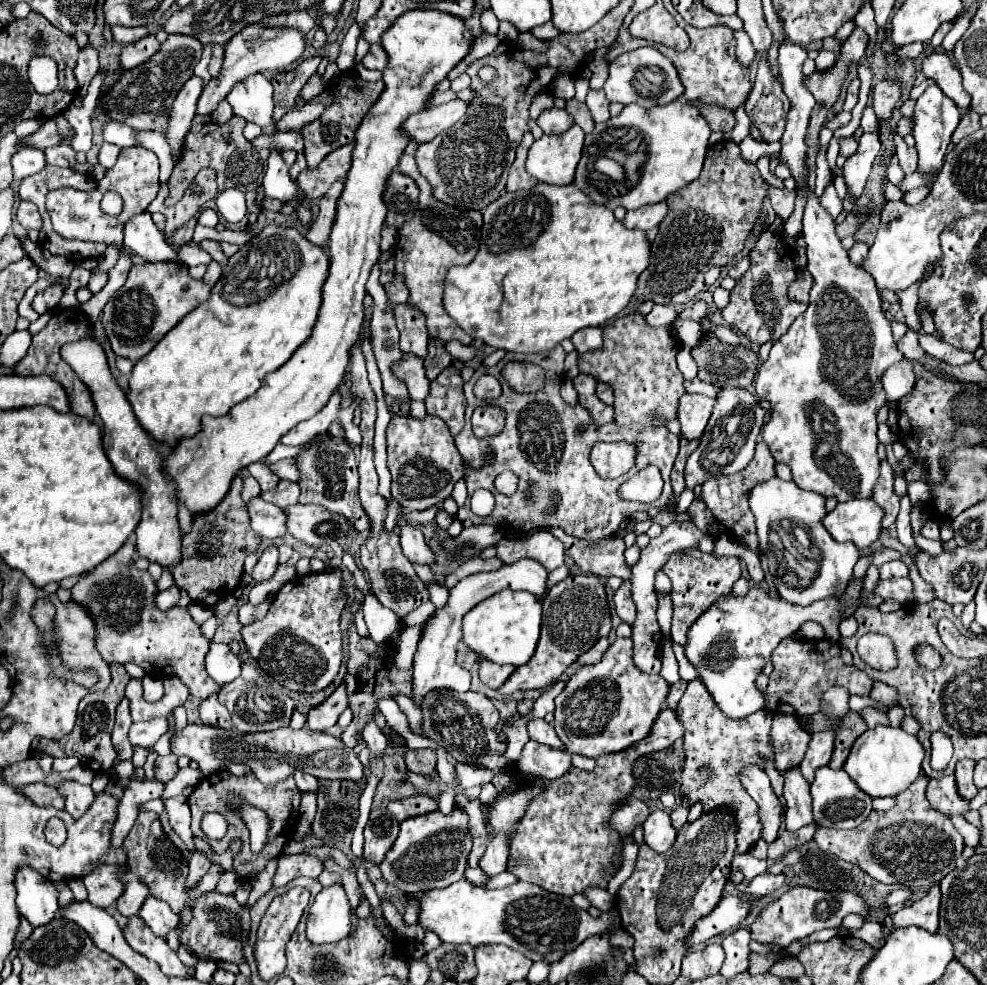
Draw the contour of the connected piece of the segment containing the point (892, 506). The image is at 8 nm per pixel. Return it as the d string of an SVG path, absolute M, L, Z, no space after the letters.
M881 460L881 476L879 476L879 482L875 486L873 500L884 510L882 529L887 530L899 514L899 498L893 492L893 470L891 470L887 460Z

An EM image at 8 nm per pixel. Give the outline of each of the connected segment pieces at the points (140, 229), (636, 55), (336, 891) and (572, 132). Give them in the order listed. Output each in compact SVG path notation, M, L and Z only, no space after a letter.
M149 212L133 216L123 228L125 246L147 262L167 262L177 260L175 248L163 240L163 232L155 226Z
M653 46L637 48L631 52L621 54L609 64L609 78L603 86L609 102L621 102L621 104L639 104L643 108L661 106L677 100L683 94L683 84L679 82L679 76L675 72L675 66Z
M343 886L323 888L309 908L307 940L311 944L329 944L345 938L351 928L351 904Z
M577 124L563 134L543 134L529 148L527 172L545 184L571 184L581 158L583 138L585 134Z

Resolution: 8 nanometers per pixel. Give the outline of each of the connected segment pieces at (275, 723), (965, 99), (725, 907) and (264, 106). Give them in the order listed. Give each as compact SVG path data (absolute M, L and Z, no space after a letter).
M243 664L241 676L231 684L221 686L219 702L231 712L233 728L239 732L267 732L283 728L289 726L293 714L293 698L289 696L287 688L251 664Z
M931 52L921 60L921 72L925 78L933 78L935 84L959 106L967 108L971 104L971 96L963 90L961 72L953 68L951 60L943 52Z
M725 896L717 904L715 912L711 912L711 916L705 916L703 920L699 920L699 924L695 924L695 932L691 932L691 936L687 938L687 944L695 948L721 932L731 932L739 928L747 912L749 912L749 902L745 898Z
M251 74L227 94L227 102L231 104L237 116L243 116L249 122L255 122L263 128L263 134L277 134L277 120L273 118L273 86L265 78L265 74Z

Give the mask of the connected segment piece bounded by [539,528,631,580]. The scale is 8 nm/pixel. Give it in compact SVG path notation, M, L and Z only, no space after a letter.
M539 528L539 530L547 530L551 532L553 536L557 536L563 546L565 546L565 554L575 560L575 564L585 572L585 574L597 574L597 576L603 576L603 578L609 578L609 576L619 576L623 580L629 580L631 578L631 568L625 564L625 544L622 538L611 536L601 540L599 544L587 544L583 540L573 540L573 536L567 536L561 528Z

